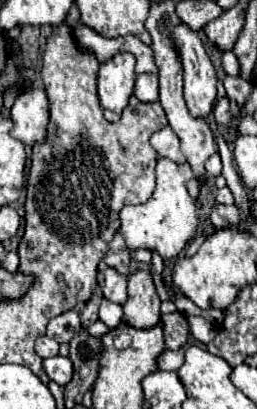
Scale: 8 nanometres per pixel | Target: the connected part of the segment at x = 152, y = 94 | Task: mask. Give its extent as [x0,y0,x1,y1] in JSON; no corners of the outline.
[134,73,158,103]

